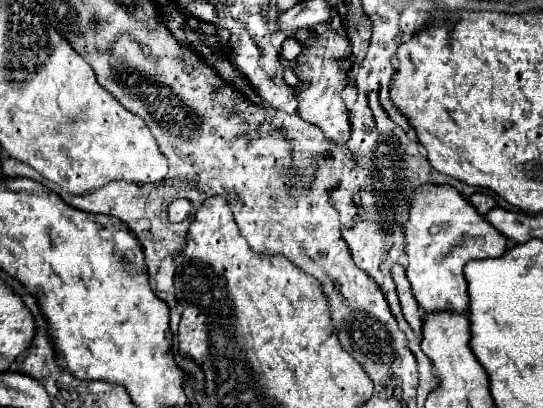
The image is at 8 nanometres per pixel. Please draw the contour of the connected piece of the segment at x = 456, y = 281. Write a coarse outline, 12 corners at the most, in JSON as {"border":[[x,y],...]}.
{"border":[[455,188],[415,190],[407,278],[425,312],[469,312],[463,266],[507,238]]}

